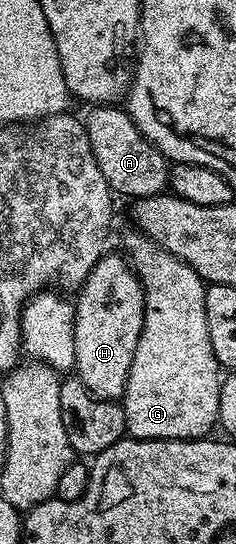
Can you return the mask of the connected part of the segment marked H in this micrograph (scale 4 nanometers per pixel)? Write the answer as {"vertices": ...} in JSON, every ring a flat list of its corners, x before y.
{"vertices":[[107,253,88,273,74,303,74,366,76,377,98,399,121,400,136,341,144,325,146,292,121,254]]}

